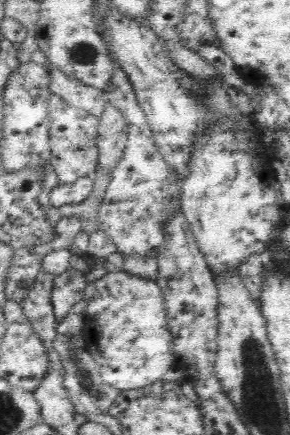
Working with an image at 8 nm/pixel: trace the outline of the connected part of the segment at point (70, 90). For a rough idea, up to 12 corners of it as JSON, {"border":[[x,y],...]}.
{"border":[[57,66],[49,67],[50,91],[65,103],[100,116],[103,91]]}

